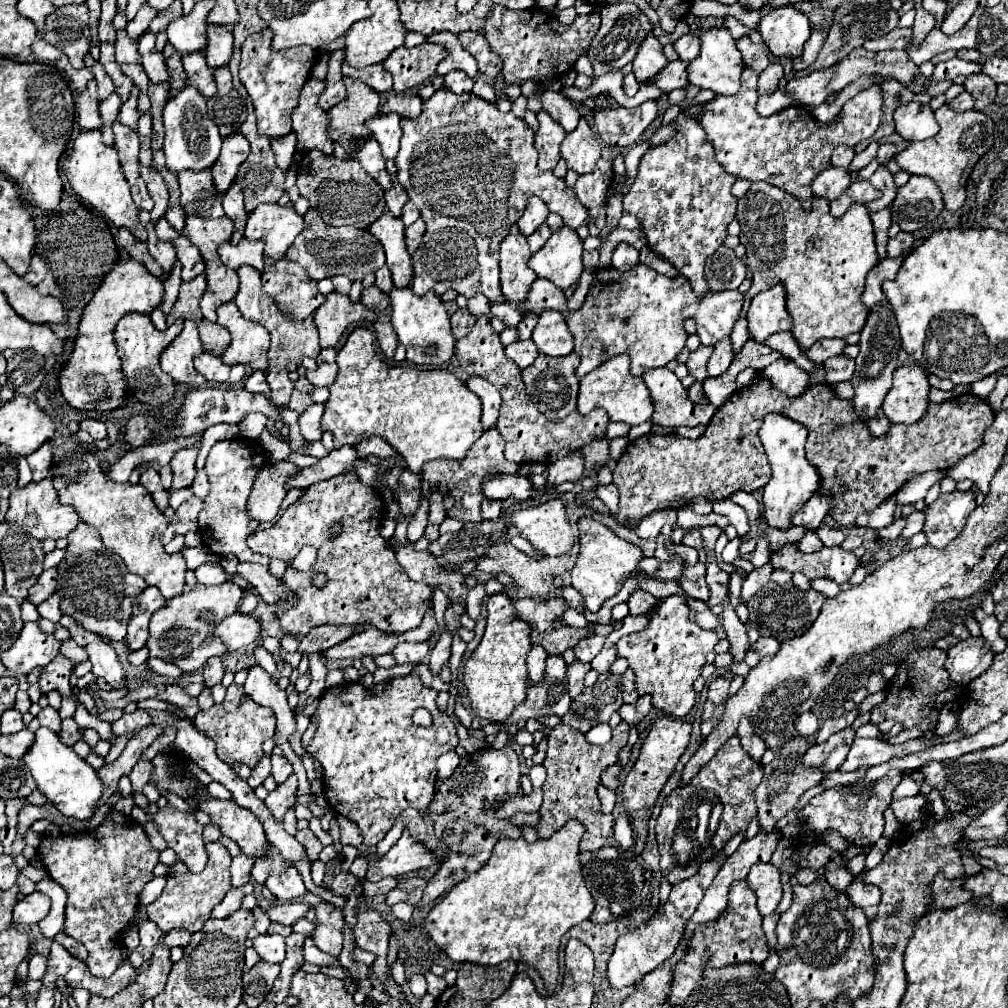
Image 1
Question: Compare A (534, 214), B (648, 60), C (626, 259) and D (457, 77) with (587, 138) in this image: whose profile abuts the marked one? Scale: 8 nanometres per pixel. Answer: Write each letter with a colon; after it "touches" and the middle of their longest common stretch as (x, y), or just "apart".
A: apart
B: apart
C: apart
D: apart

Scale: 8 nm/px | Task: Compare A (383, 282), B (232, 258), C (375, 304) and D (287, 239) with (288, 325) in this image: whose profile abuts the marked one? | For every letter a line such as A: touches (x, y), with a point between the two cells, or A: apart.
A: apart
B: touches (249, 265)
C: apart
D: apart

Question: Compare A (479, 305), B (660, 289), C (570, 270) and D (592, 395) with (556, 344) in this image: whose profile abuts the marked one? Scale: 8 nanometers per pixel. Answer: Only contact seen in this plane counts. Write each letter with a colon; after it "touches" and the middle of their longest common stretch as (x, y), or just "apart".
A: apart
B: touches (570, 331)
C: apart
D: apart

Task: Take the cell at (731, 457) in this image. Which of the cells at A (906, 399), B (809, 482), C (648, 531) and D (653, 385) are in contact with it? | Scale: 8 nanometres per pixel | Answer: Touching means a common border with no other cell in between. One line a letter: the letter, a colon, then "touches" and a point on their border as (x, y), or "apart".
A: touches (915, 421)
B: touches (804, 446)
C: touches (653, 512)
D: touches (711, 418)

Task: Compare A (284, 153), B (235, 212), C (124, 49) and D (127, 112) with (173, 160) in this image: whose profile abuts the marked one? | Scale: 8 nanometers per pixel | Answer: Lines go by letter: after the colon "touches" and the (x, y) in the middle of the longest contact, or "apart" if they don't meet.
A: apart
B: apart
C: apart
D: apart

